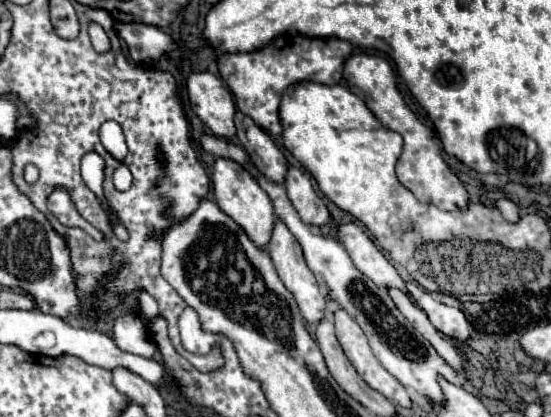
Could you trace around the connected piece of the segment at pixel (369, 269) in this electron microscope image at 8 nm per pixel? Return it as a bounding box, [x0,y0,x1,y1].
[340,224,408,294]

